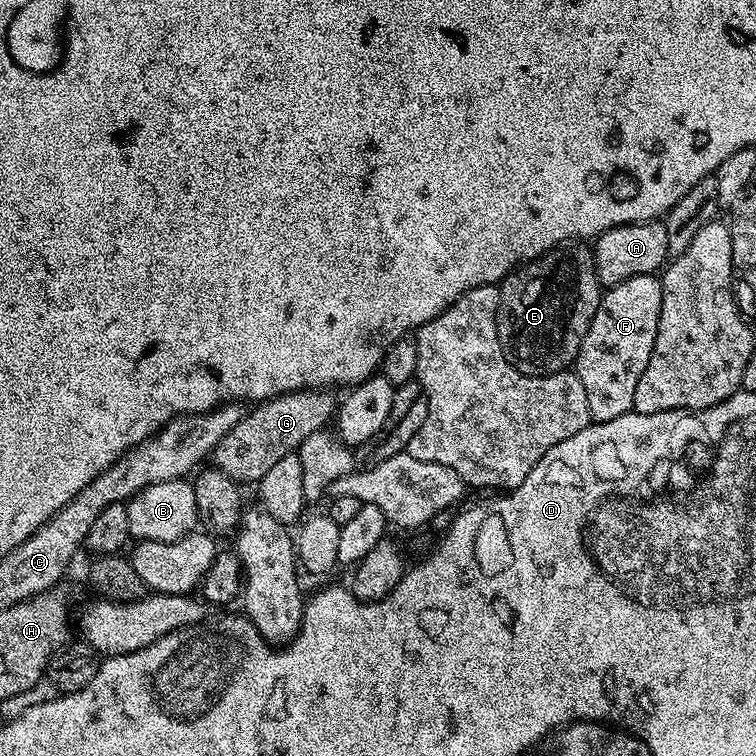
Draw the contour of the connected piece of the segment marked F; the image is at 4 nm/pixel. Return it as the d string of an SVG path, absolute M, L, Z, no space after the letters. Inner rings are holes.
M655 275L626 278L626 282L611 285L601 295L600 305L590 322L590 330L576 355L574 371L586 390L586 406L595 423L610 422L634 409L634 389L650 354L654 350L654 338L658 334L658 314L662 310L662 286Z

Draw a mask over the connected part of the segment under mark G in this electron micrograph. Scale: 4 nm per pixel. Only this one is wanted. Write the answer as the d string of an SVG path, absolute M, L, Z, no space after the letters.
M303 388L301 392L287 392L273 400L257 403L253 407L256 409L245 411L238 426L218 442L210 457L211 463L236 484L255 485L281 458L293 455L310 434L325 427L335 417L338 400L332 394L319 388Z

